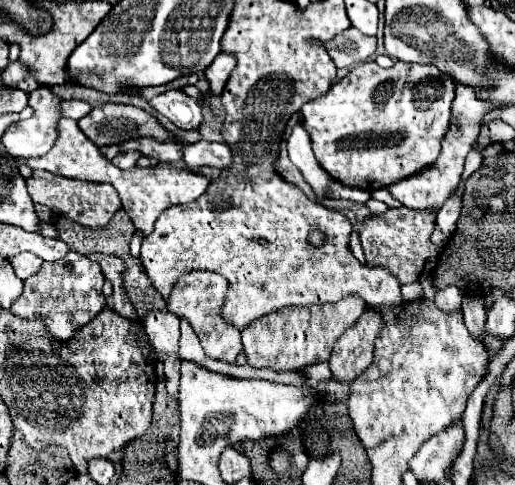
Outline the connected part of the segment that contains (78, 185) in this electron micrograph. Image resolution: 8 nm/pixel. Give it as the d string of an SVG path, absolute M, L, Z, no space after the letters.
M33 170L31 178L27 178L27 190L35 204L43 204L57 214L69 216L71 220L85 224L89 228L105 226L113 214L119 210L119 194L109 184L95 184L95 182L81 182L73 178L61 178L45 170Z

